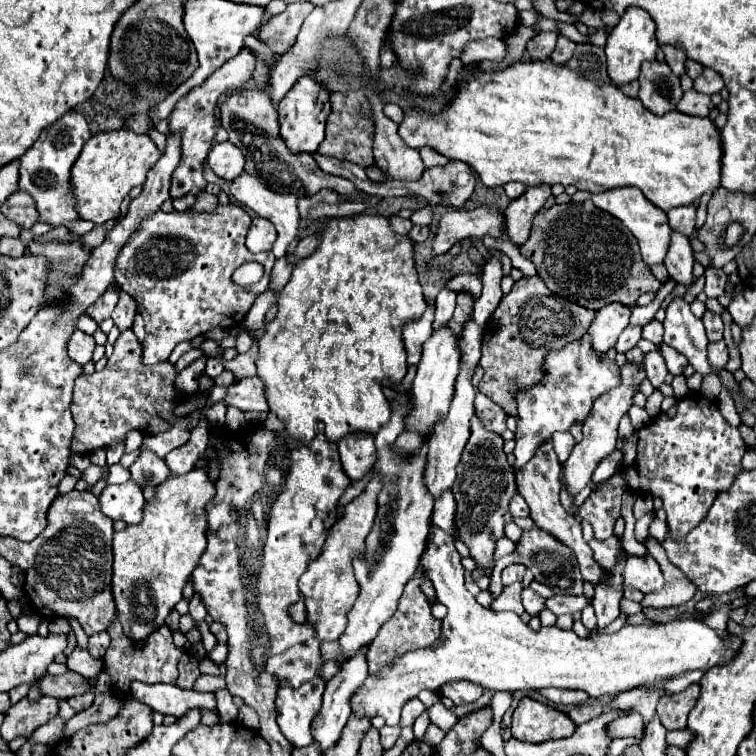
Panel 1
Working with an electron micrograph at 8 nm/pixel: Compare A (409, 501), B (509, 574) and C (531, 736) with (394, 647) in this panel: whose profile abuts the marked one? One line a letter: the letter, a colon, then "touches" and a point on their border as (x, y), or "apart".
A: touches (396, 606)
B: apart
C: apart

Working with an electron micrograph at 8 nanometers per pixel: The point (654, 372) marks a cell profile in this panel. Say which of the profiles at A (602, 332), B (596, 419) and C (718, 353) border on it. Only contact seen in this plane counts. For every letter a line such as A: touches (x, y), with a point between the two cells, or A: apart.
A: apart
B: touches (642, 366)
C: apart

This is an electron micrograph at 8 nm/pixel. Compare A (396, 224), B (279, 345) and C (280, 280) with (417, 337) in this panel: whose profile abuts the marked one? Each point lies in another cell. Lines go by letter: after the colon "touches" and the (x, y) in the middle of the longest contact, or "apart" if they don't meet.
A: apart
B: touches (403, 335)
C: apart

